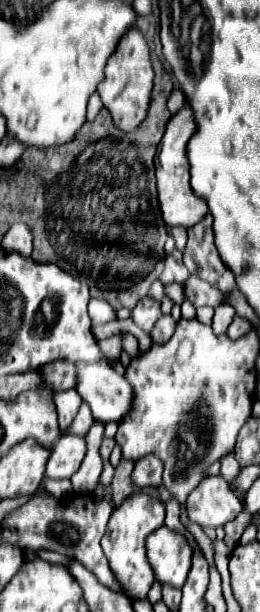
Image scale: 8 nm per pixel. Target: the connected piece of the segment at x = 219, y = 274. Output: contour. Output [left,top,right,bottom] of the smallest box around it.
[183,214,235,292]

